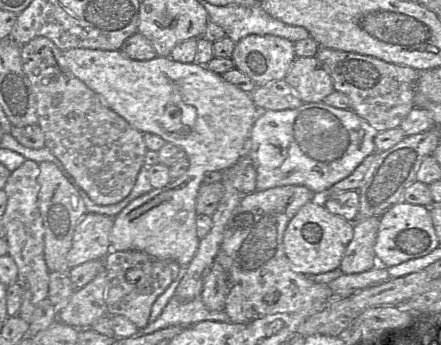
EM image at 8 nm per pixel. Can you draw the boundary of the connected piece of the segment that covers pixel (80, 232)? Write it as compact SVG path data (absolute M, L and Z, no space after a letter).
M87 213L78 222L67 254L69 269L93 260L103 260L111 250L110 234L114 218Z

